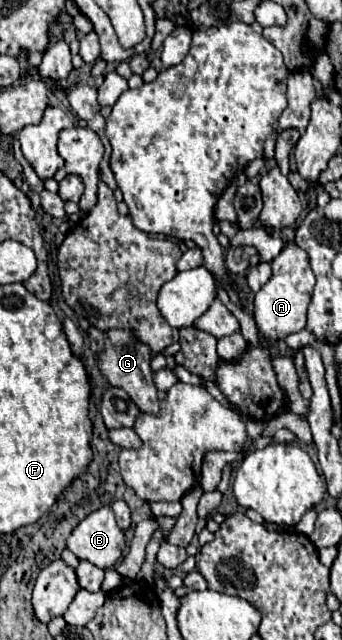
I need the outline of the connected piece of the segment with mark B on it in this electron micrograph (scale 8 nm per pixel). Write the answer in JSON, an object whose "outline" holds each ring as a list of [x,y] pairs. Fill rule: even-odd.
{"outline":[[[101,507],[73,529],[67,539],[67,549],[99,569],[111,569],[123,557],[125,535],[117,527],[113,511]]]}

